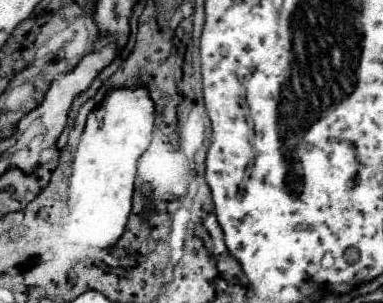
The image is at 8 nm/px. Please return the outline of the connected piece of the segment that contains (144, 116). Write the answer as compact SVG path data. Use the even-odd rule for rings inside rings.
M123 87L117 91L109 91L109 95L101 103L101 107L91 111L91 115L87 117L85 131L81 135L81 141L77 145L73 163L71 163L73 171L69 177L69 191L67 191L69 213L67 213L65 221L59 223L59 227L65 233L65 239L69 239L69 235L71 235L77 243L91 247L91 249L109 249L109 247L113 247L113 243L119 241L119 237L125 231L127 217L131 213L137 159L151 143L153 123L155 123L155 107L153 107L153 101L145 87L137 87L137 89Z

